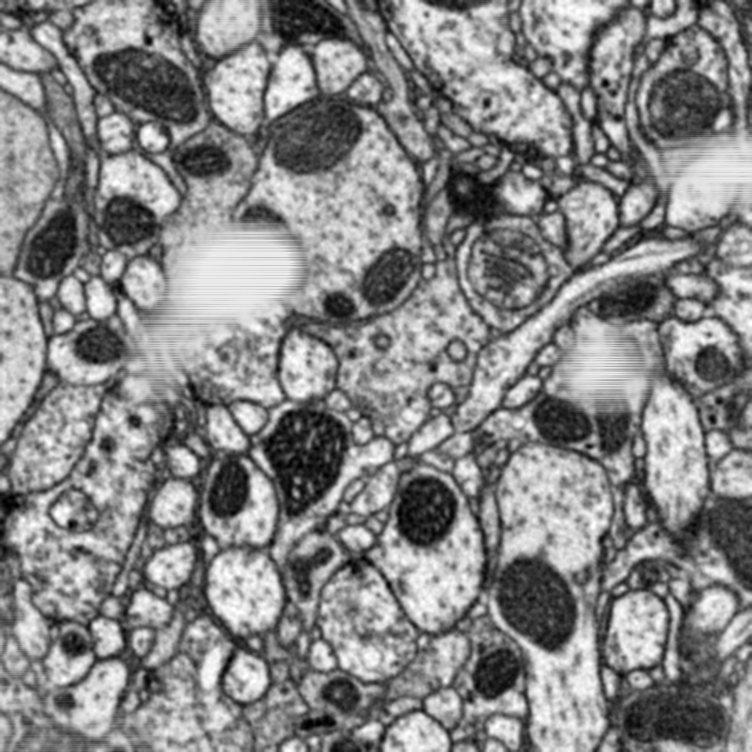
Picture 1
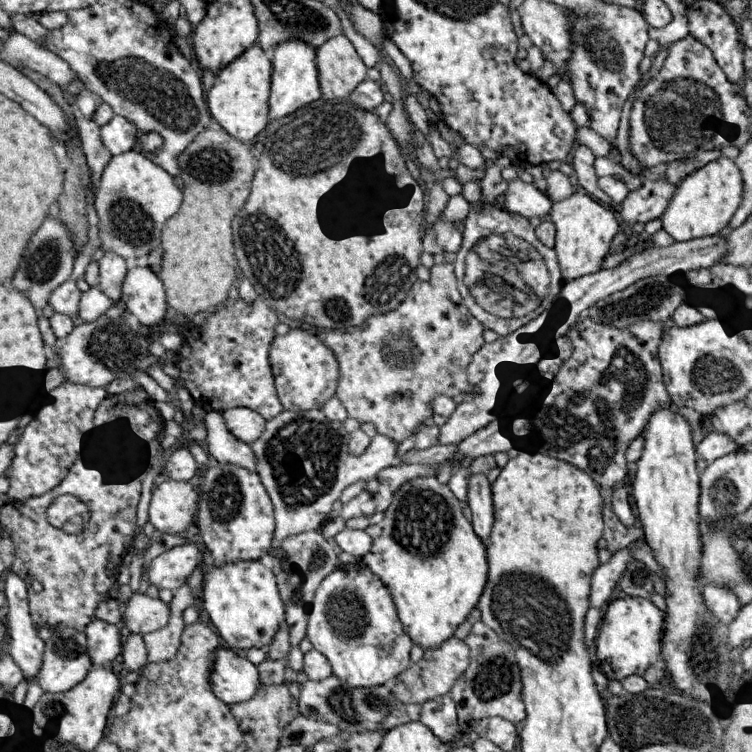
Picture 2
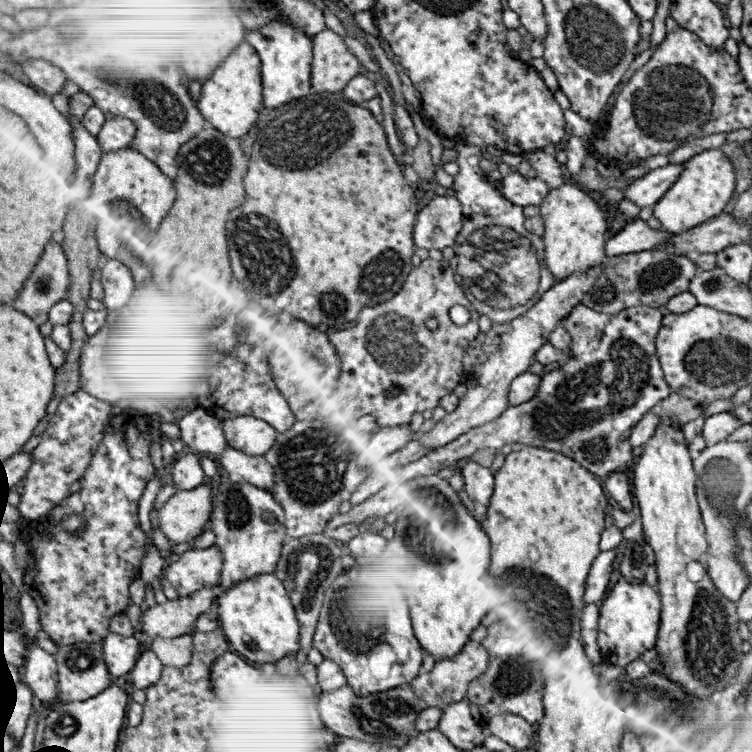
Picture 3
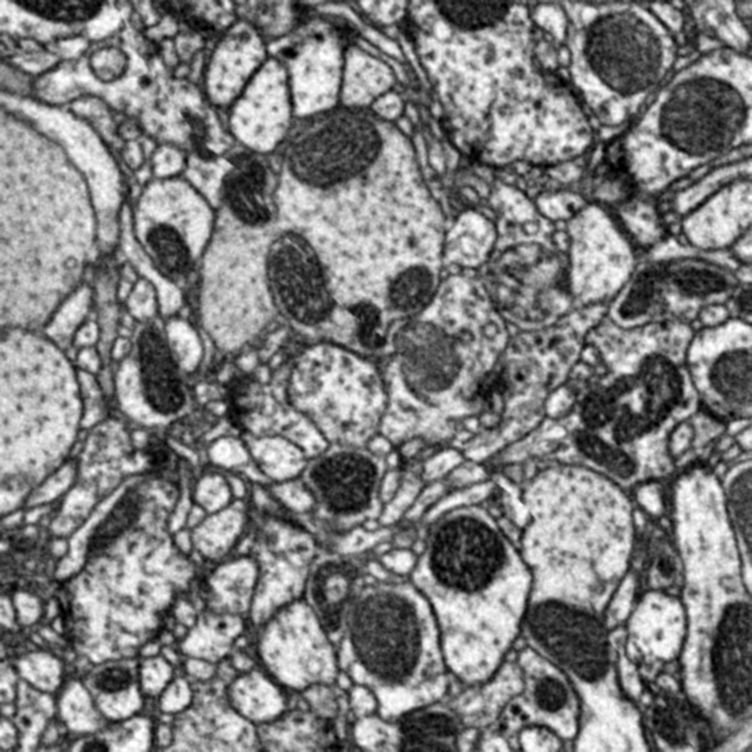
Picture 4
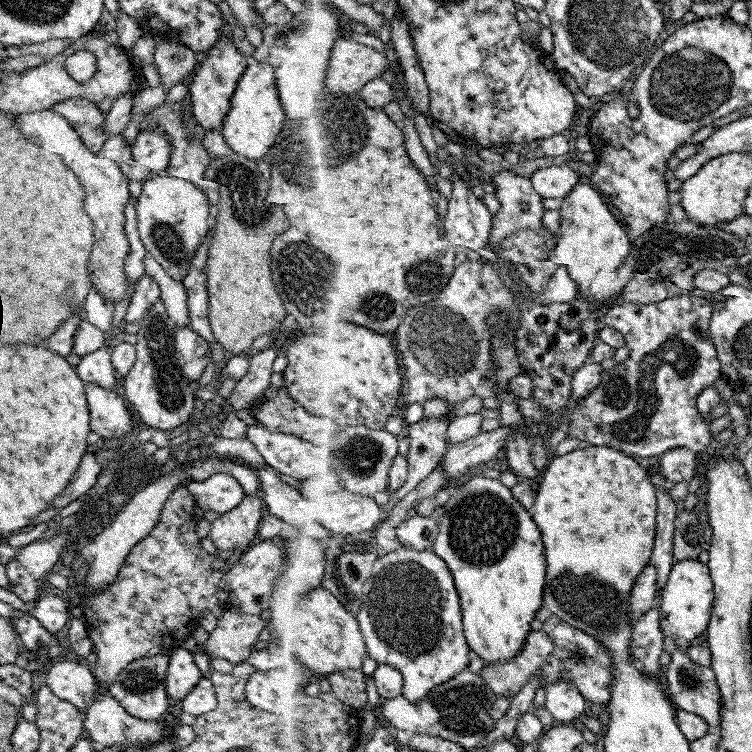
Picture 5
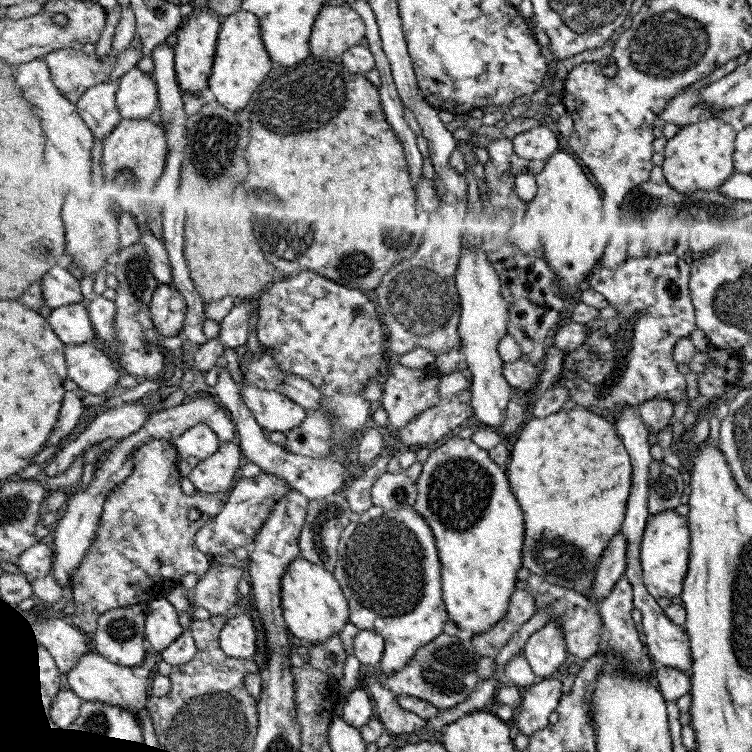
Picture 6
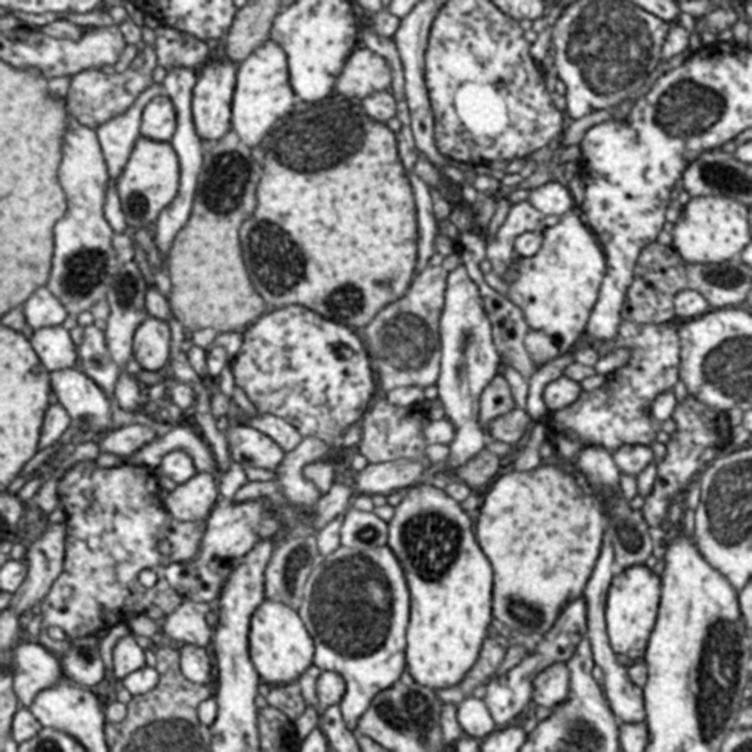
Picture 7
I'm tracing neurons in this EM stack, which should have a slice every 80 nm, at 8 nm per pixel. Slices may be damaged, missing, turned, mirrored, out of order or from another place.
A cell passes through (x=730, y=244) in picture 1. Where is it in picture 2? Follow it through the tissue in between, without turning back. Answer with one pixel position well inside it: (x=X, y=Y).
(x=741, y=247)

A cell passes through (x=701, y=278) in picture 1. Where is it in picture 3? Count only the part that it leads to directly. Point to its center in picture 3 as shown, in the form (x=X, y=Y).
(x=714, y=289)

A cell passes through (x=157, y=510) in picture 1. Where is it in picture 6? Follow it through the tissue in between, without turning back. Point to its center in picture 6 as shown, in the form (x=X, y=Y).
(x=215, y=475)

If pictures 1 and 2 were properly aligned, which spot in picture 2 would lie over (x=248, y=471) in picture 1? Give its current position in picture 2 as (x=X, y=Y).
(x=242, y=475)

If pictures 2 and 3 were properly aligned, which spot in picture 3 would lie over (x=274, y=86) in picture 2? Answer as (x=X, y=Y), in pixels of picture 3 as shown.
(x=260, y=82)

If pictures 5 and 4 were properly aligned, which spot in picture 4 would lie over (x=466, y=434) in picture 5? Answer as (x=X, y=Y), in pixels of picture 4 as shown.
(x=455, y=463)

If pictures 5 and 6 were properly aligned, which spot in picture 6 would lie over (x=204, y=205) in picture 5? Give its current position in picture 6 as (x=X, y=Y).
(x=164, y=152)

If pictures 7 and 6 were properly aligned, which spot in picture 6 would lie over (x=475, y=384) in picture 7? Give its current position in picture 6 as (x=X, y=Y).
(x=493, y=335)

